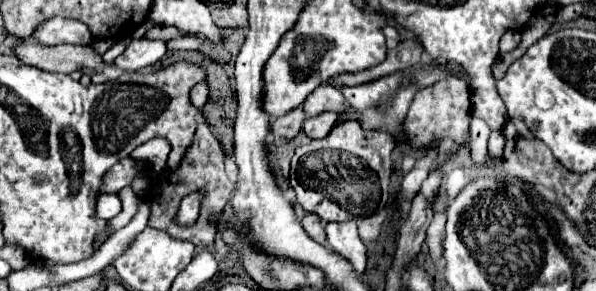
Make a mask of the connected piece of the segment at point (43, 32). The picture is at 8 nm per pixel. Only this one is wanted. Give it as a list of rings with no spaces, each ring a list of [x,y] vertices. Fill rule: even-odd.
[[[53,16],[41,22],[31,38],[43,46],[59,46],[59,44],[89,44],[91,34],[87,34],[87,26],[83,22],[71,20],[71,18],[61,18]]]

